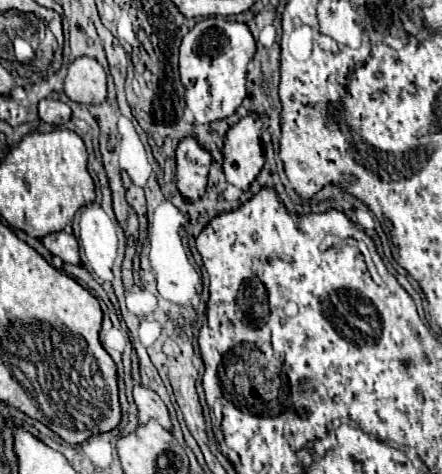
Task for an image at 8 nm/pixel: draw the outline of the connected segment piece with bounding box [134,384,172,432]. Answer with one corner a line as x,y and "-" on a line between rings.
136,384
134,386
134,400
136,400
136,406
138,406
140,424
146,424
148,420
156,420
166,430
172,432
172,420
170,420
168,408
166,408
166,404
160,400
160,396
154,390
144,388
142,384

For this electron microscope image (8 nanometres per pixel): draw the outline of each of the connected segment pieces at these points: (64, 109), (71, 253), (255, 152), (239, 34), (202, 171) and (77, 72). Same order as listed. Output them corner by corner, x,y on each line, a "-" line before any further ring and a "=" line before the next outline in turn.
52,98
42,100
38,110
40,110
40,118
46,124
52,124
52,126
62,126
62,124
66,124
72,118
70,106
60,102
60,100
52,100
=
54,232
54,234
44,236
42,244
54,256
62,258
64,264
80,264
80,248
78,248
78,240
74,234
=
248,114
246,118
242,118
238,124
234,124
228,134
226,134
226,142
224,142
224,174
226,180
230,184
234,184
240,190
248,190
250,184
256,180
256,176
260,174
262,166
264,166
264,150
262,150
262,122
256,114
=
206,18
196,22
196,26
184,36
180,46
180,78
186,88
186,104
194,114
198,124
210,124
222,120
236,112
242,104
246,90
246,73
249,62
256,52
256,42
246,24
228,24
226,18
=
194,136
180,140
176,148
176,186
186,202
196,202
204,196
210,164
212,154
=
80,56
70,62
64,92
80,104
100,104
106,98
106,72
96,58

